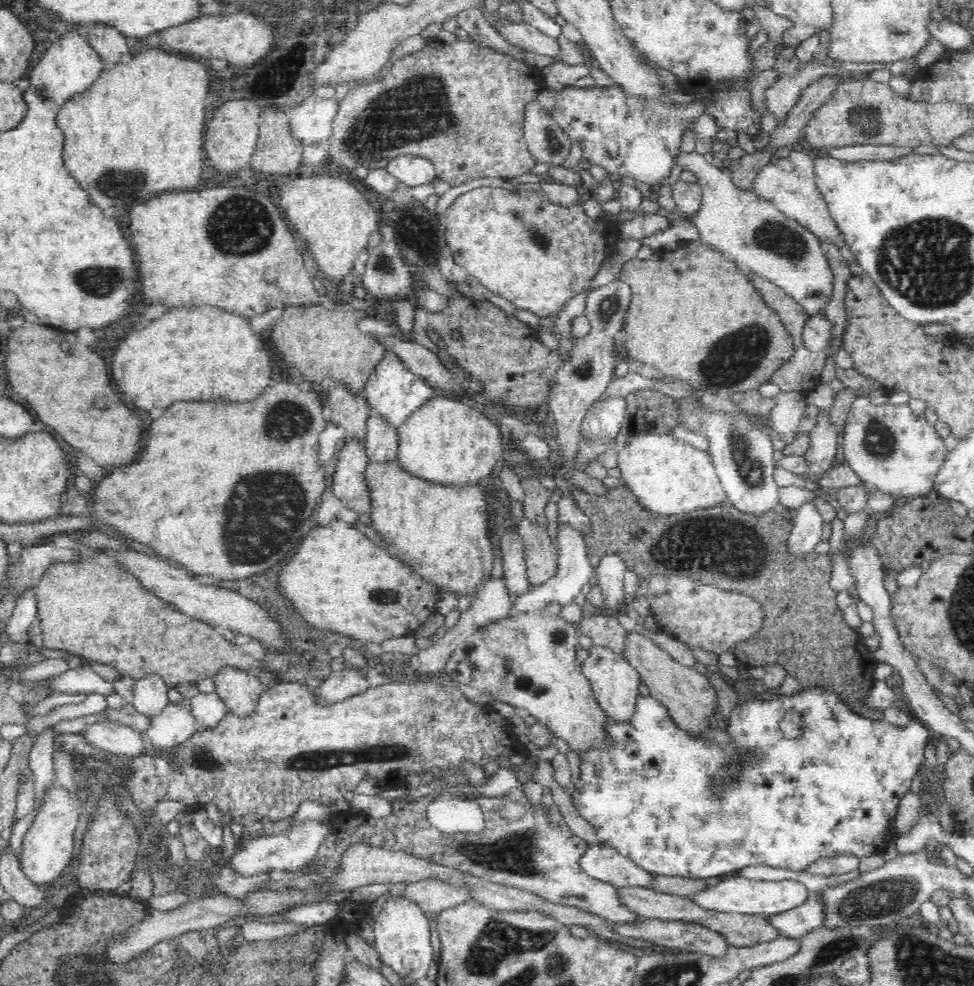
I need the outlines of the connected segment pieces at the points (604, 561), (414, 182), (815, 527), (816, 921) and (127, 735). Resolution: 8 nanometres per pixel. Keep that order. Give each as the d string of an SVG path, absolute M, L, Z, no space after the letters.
M604 552L595 568L595 584L598 584L603 594L605 610L610 614L618 614L628 600L624 592L624 559L616 552Z
M398 154L396 158L392 158L387 164L387 171L394 178L397 178L400 183L406 184L408 189L421 184L428 184L437 176L434 163L423 156L417 156L417 154Z
M808 500L798 508L798 514L794 518L793 529L790 533L789 548L801 555L814 550L816 544L821 541L824 520L812 500Z
M823 891L810 892L807 901L799 907L793 908L769 917L779 932L779 936L798 939L809 932L822 927L825 923L826 903Z
M117 720L96 722L86 726L79 734L84 736L89 746L123 758L139 756L148 743L146 735L142 738L140 732L119 724Z

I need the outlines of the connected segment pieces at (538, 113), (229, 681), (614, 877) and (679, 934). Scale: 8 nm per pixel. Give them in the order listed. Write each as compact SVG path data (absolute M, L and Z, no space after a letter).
M537 101L526 109L523 133L537 164L560 166L568 158L571 149L569 136Z
M226 665L216 673L215 682L215 692L224 701L227 712L242 717L255 712L264 689L255 672Z
M601 842L589 845L580 864L586 874L618 888L648 887L658 876L640 868L633 860Z
M659 918L644 919L641 923L613 923L613 929L622 936L632 936L642 940L648 940L660 946L678 948L684 953L700 953L714 958L726 956L729 942L715 930L706 928L695 922L682 922L682 920L660 920Z

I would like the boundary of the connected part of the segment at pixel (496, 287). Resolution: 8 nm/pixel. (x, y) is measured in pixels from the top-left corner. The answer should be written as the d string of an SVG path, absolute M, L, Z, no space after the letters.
M490 186L470 190L458 196L443 217L447 225L448 249L456 265L466 269L489 292L506 298L517 308L529 310L539 318L557 317L570 298L586 290L594 276L599 276L603 262L612 257L618 240L616 224L603 217L592 220L584 212L585 195L581 192L576 206L564 208L554 206L544 191Z

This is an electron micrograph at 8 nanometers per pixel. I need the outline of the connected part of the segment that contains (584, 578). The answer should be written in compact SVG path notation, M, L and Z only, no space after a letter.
M557 521L558 523L558 568L557 573L542 584L536 587L532 587L524 594L519 595L517 600L517 608L520 608L522 612L526 612L526 608L542 608L542 606L548 606L551 603L559 603L561 606L572 602L585 584L593 582L593 566L590 564L589 552L585 543L585 537L578 529L564 524L563 521Z

